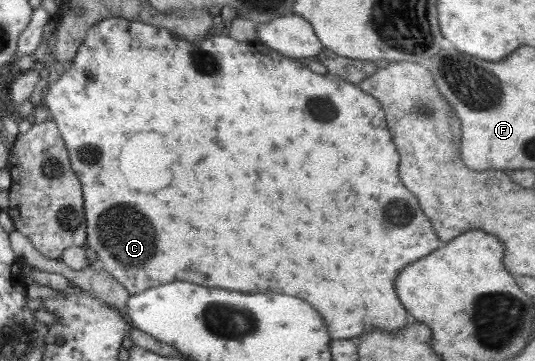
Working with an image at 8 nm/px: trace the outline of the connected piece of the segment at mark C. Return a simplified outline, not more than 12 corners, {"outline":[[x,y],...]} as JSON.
{"outline":[[108,18],[44,92],[85,247],[406,325],[381,102]]}

